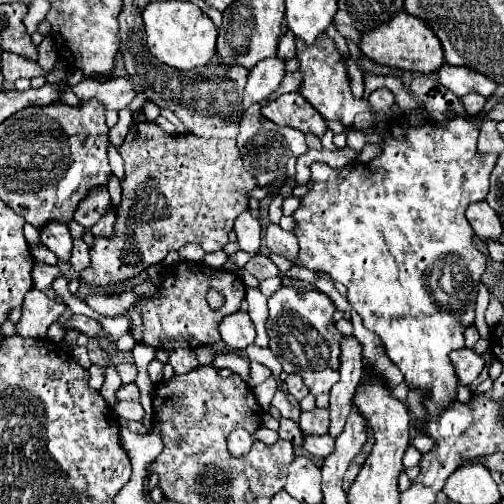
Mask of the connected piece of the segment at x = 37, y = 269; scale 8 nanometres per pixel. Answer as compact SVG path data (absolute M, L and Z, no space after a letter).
M35 263L35 267L33 267L33 287L39 289L39 291L43 291L43 289L51 287L53 281L55 281L59 275L61 275L61 269L59 269L57 265L51 267L51 265Z

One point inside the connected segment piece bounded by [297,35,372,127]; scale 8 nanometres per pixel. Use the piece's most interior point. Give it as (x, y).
(325, 85)

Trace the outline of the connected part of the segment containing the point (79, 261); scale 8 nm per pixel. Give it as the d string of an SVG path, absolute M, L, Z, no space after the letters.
M75 239L73 241L69 263L73 265L75 271L83 271L89 265L89 245L83 239Z

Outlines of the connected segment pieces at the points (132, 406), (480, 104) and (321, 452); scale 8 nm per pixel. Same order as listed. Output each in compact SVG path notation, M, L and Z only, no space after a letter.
M117 401L113 411L117 413L119 419L123 419L127 423L139 423L145 417L145 411L139 401Z
M475 93L461 97L461 101L463 101L463 109L465 109L467 115L477 115L485 107L485 103L487 103L481 95L475 95Z
M305 435L305 449L317 459L325 459L327 455L331 455L331 451L335 451L335 441L329 435Z

